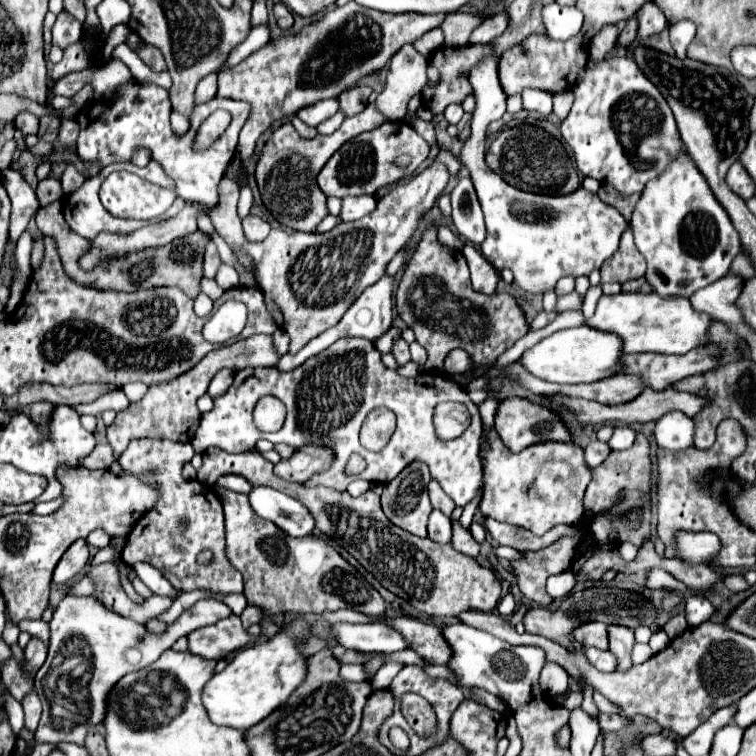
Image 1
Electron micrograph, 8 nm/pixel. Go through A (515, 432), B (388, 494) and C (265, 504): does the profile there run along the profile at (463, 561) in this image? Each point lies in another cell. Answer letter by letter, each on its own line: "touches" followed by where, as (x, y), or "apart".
A: apart
B: touches (397, 525)
C: touches (293, 498)

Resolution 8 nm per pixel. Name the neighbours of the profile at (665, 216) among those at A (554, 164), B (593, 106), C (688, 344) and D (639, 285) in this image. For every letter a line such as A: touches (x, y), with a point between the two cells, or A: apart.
A: apart
B: touches (662, 172)
C: touches (670, 296)
D: touches (648, 282)

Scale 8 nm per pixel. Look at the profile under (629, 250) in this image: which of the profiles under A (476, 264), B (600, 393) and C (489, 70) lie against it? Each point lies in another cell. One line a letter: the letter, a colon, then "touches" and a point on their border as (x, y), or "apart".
A: apart
B: apart
C: touches (616, 250)

